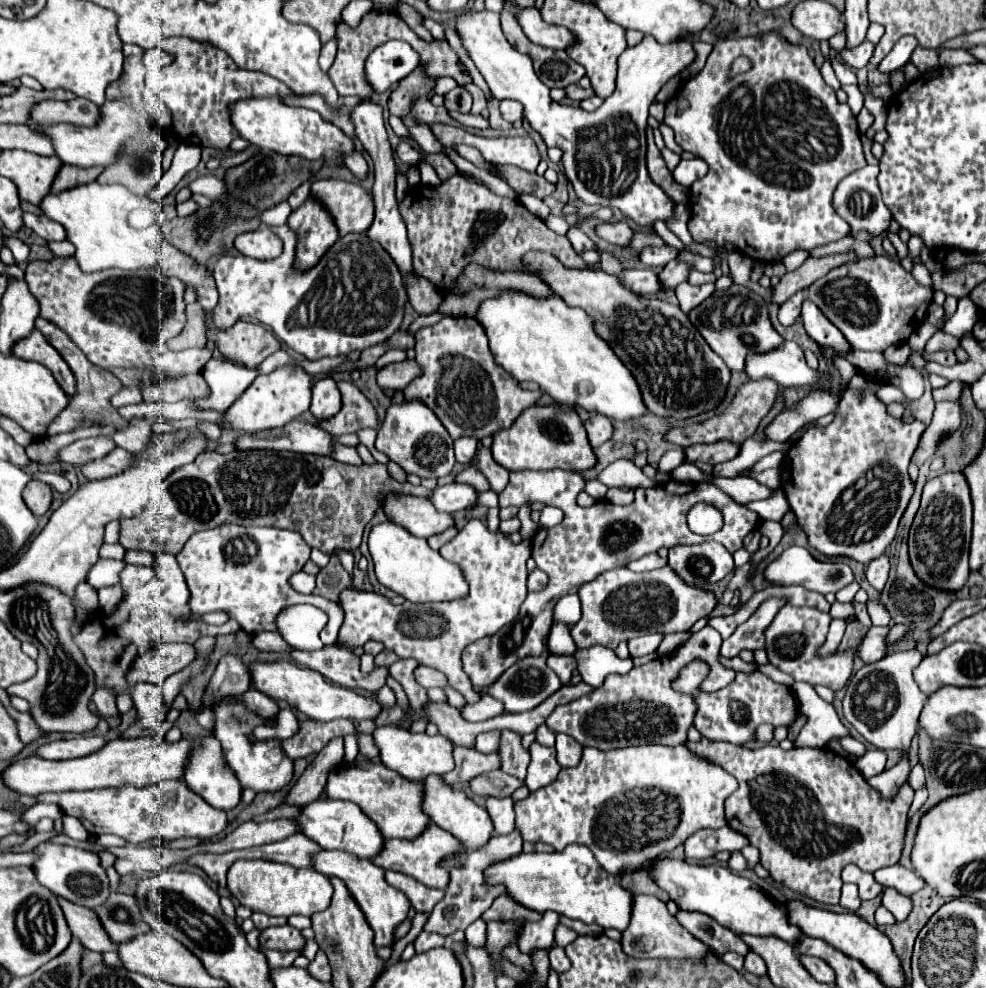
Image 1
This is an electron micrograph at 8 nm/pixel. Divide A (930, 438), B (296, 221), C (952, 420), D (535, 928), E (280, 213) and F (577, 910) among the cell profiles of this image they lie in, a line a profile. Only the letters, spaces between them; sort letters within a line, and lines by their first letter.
A C
B
D
E
F

